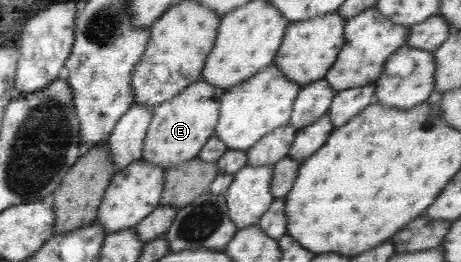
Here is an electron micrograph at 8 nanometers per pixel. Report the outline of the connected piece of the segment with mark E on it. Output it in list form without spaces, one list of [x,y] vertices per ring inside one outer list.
[[[201,78],[187,85],[179,95],[163,101],[153,109],[144,140],[143,159],[151,165],[159,165],[161,169],[167,170],[198,157],[203,145],[215,133],[223,94],[223,89],[209,85]]]

